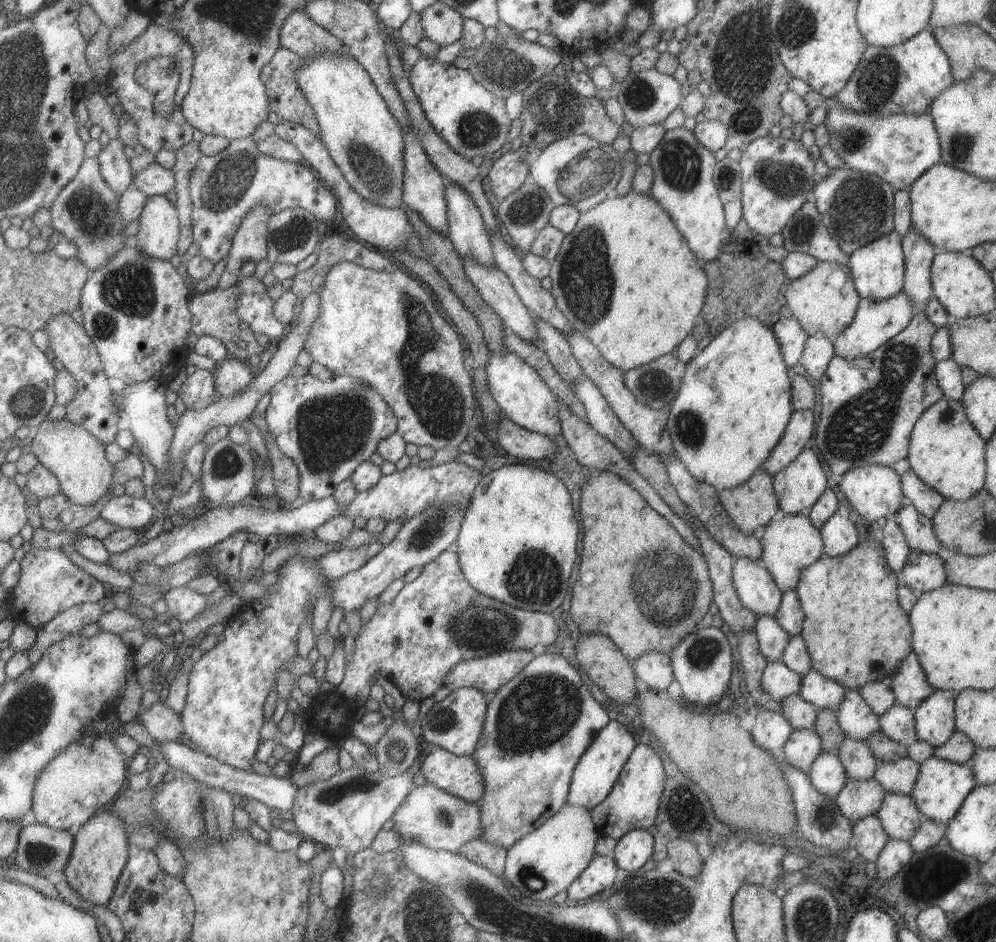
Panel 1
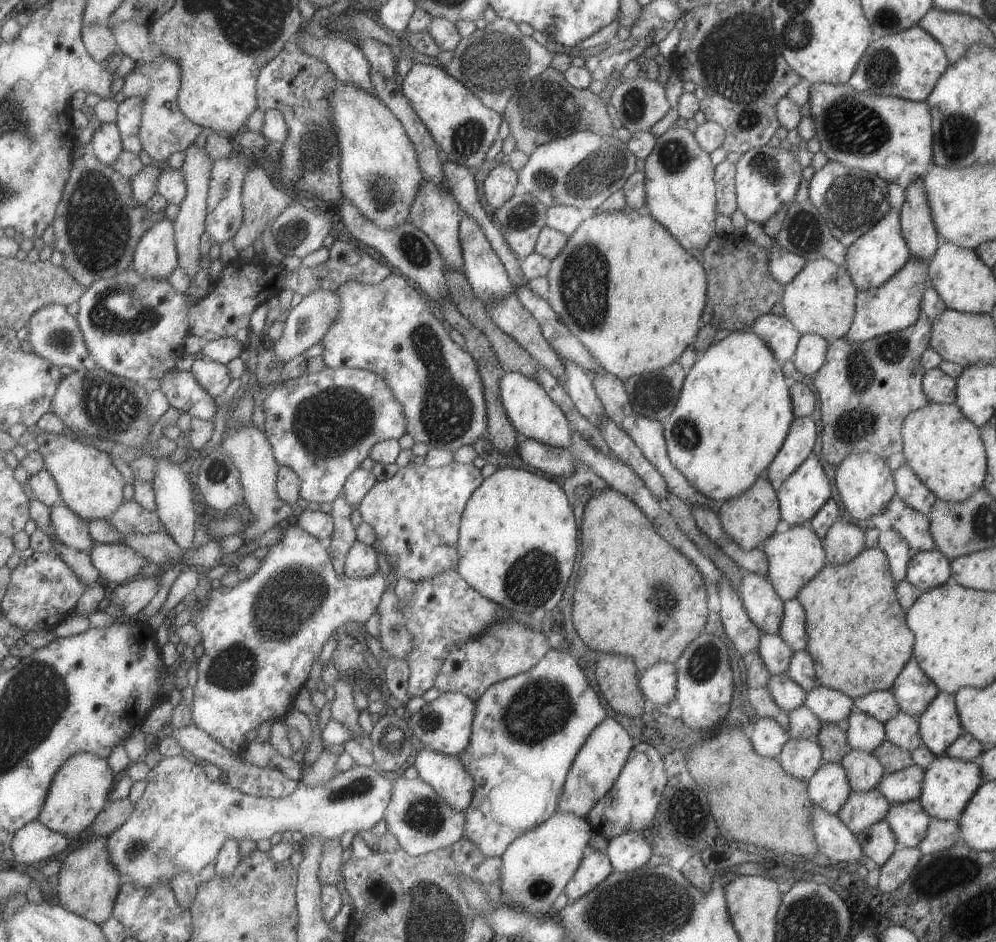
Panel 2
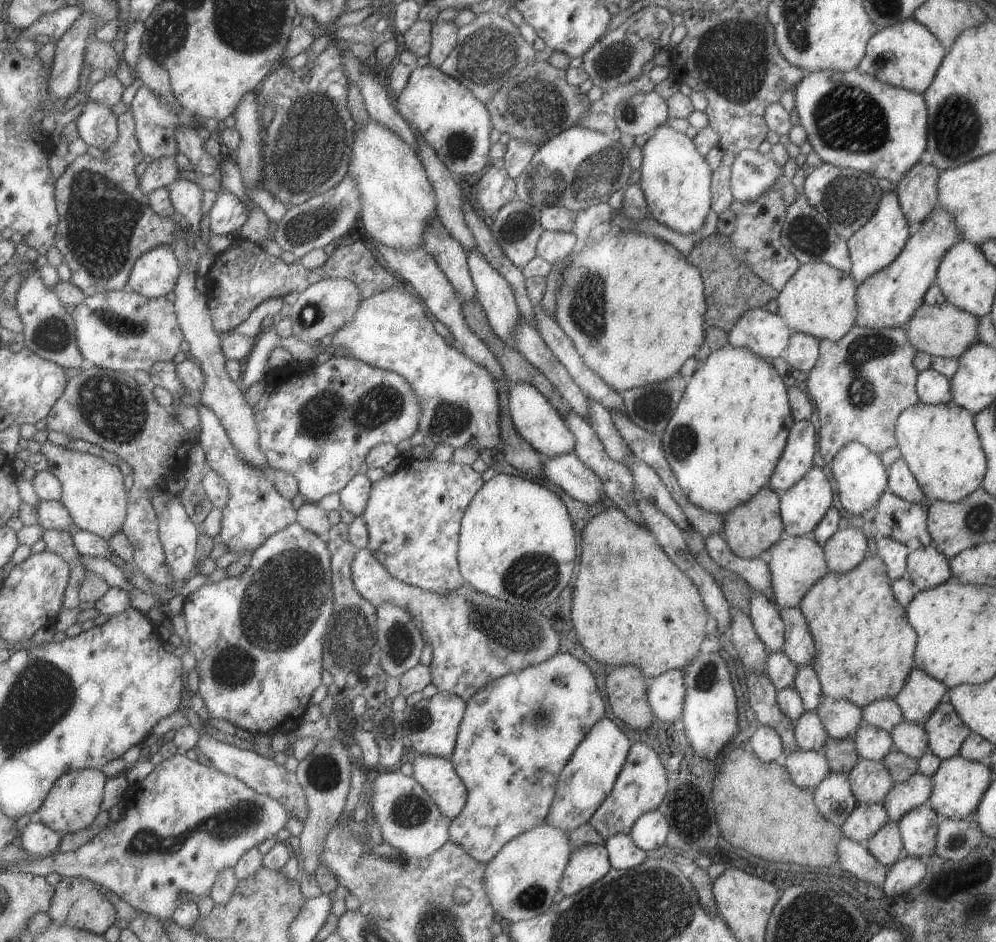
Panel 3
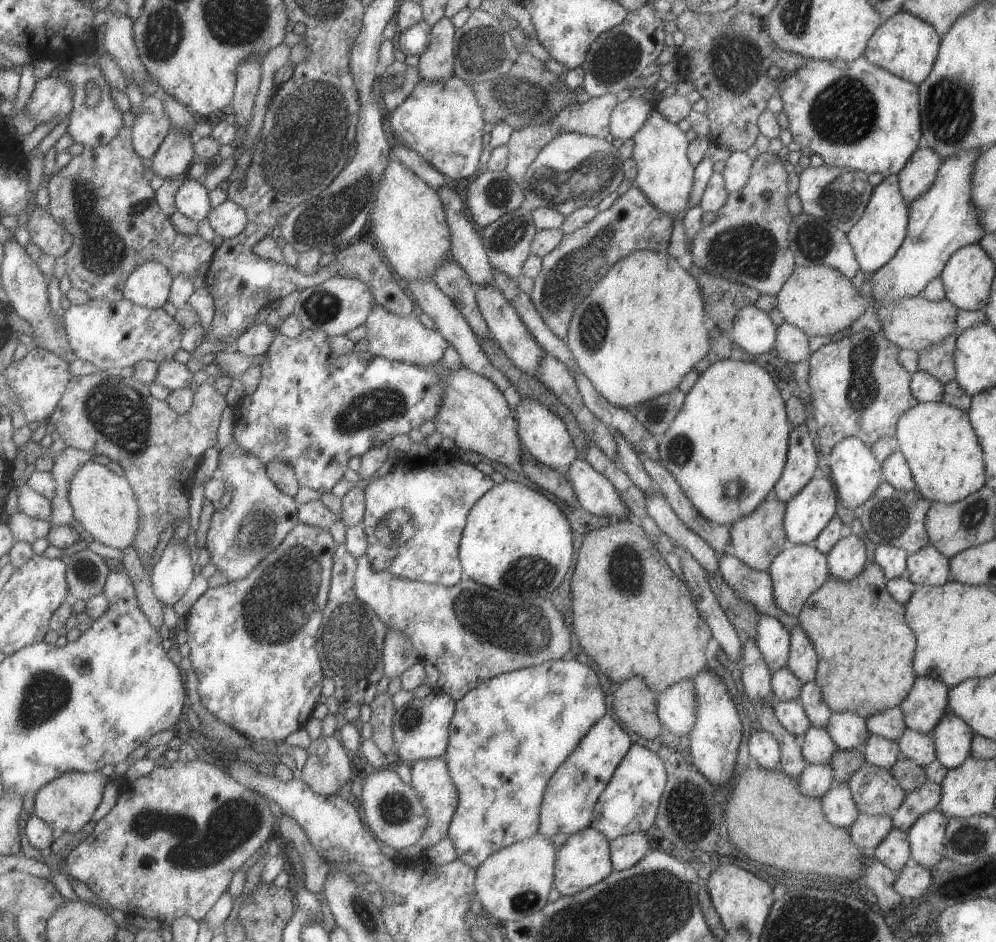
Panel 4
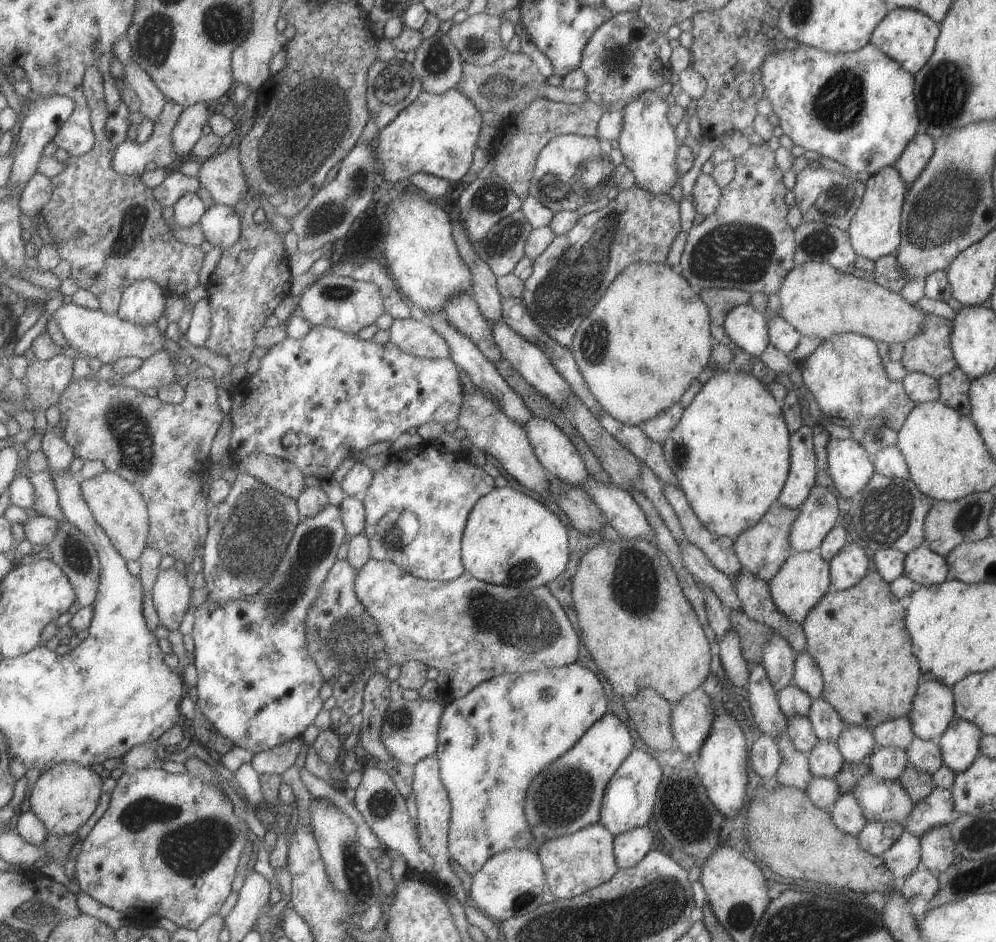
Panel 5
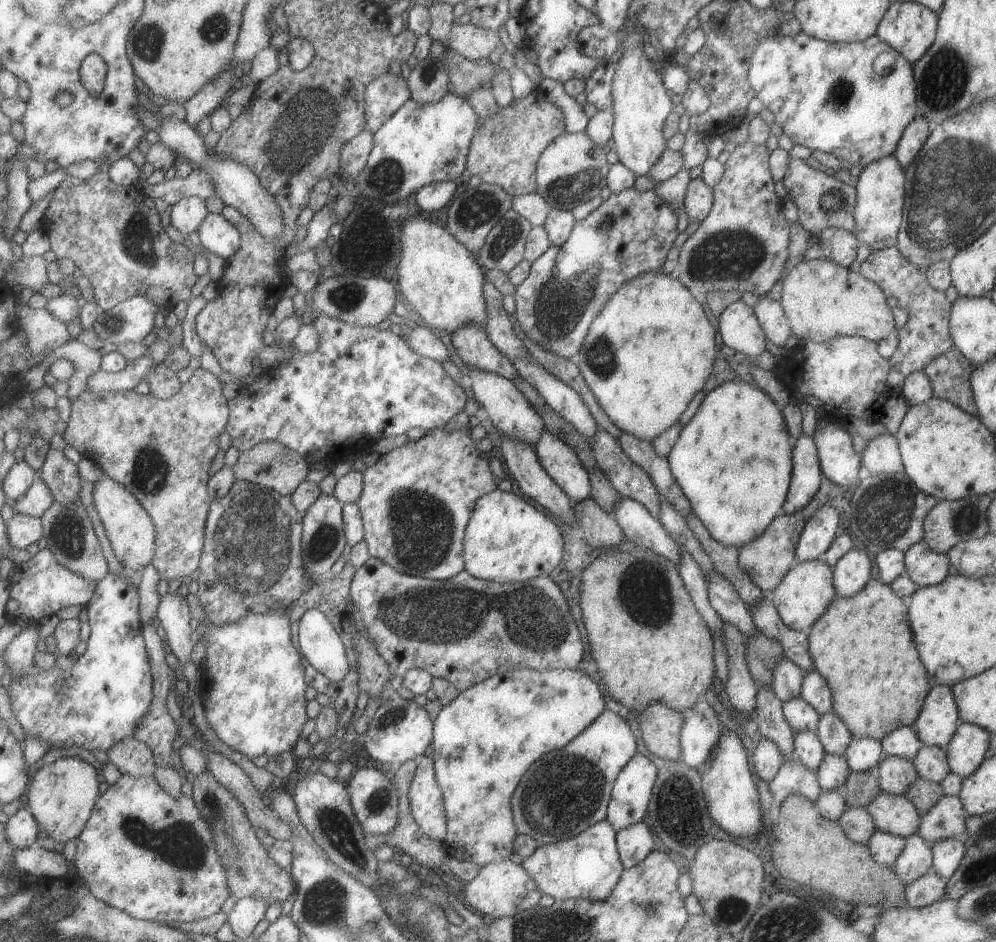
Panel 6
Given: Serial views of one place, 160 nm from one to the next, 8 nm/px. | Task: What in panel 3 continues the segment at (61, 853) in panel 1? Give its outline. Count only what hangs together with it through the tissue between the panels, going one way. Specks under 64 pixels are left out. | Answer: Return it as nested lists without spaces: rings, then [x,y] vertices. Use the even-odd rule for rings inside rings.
[[[33,818],[21,832],[22,849],[33,858],[45,857],[57,852],[63,837],[42,820]]]

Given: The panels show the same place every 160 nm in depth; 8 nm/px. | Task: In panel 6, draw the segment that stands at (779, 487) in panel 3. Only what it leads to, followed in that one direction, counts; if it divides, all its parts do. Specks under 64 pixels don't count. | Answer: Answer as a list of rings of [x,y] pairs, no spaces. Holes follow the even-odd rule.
[[[802,434],[792,448],[790,485],[782,512],[790,515],[801,510],[815,496],[822,477],[815,443]]]

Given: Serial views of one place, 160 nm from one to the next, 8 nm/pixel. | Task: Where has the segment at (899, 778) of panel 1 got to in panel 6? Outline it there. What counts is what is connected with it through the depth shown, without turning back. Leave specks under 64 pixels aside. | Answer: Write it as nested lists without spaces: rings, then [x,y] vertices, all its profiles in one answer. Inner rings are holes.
[[[943,796],[920,816],[917,834],[928,844],[941,839],[953,839],[966,831],[967,815],[958,796]]]

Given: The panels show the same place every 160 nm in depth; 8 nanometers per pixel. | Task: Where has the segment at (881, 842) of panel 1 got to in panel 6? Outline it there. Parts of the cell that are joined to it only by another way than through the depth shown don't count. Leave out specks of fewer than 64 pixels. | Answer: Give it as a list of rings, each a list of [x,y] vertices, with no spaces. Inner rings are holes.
[[[918,834],[905,838],[905,848],[892,864],[894,873],[906,885],[931,871],[932,848]]]

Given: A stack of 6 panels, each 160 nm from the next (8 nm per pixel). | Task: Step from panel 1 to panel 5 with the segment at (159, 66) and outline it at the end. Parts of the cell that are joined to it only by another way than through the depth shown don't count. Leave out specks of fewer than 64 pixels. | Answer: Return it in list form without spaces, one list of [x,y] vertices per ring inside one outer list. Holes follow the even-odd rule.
[[[96,66],[88,68],[88,71],[85,73],[84,91],[85,96],[88,97],[89,108],[92,109],[92,121],[95,123],[96,130],[96,147],[93,148],[93,151],[87,152],[87,154],[84,156],[68,158],[66,161],[67,168],[65,168],[65,171],[52,179],[53,198],[51,198],[51,202],[49,202],[49,204],[43,208],[41,219],[48,225],[52,239],[61,240],[61,242],[59,242],[59,244],[61,244],[61,246],[59,246],[59,248],[61,248],[61,259],[70,263],[72,267],[70,276],[75,280],[79,288],[93,292],[93,294],[95,294],[95,296],[101,300],[101,309],[103,311],[109,312],[109,314],[118,313],[120,311],[122,300],[124,299],[125,290],[127,290],[131,284],[137,283],[137,280],[155,280],[157,284],[159,284],[169,294],[179,294],[180,296],[186,297],[187,294],[191,292],[192,288],[199,285],[199,274],[201,274],[201,268],[203,268],[203,262],[205,262],[205,252],[201,250],[200,246],[196,247],[185,244],[185,242],[181,242],[181,240],[177,240],[177,238],[173,236],[172,228],[169,226],[169,224],[167,224],[165,218],[163,218],[164,206],[157,201],[156,193],[153,188],[145,186],[145,184],[141,182],[139,176],[129,176],[129,174],[121,174],[121,172],[117,172],[117,168],[115,168],[114,164],[117,146],[113,144],[111,140],[109,140],[105,132],[108,108],[106,104],[107,93],[105,92],[104,87],[104,76],[101,74],[101,72],[99,72],[99,69]]]

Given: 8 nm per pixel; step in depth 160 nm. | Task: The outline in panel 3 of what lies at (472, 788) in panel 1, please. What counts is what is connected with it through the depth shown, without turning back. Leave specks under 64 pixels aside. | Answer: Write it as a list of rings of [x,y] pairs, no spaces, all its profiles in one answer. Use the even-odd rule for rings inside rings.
[[[413,754],[410,762],[413,780],[425,789],[443,816],[454,819],[465,804],[467,791],[451,761]]]

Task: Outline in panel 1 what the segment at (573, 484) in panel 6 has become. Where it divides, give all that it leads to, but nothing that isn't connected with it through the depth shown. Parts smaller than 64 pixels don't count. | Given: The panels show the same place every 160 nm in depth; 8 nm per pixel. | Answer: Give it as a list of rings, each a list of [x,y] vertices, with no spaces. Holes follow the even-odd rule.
[[[507,350],[501,355],[490,352],[485,370],[489,392],[506,419],[525,430],[552,439],[562,434],[558,417],[561,402],[533,368],[515,353]]]

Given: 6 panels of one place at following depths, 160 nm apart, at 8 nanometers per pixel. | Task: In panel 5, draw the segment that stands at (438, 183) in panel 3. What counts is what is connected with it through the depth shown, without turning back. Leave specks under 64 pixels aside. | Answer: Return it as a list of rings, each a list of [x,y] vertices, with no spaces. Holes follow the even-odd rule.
[[[459,221],[452,222],[452,237],[455,241],[457,252],[461,255],[461,260],[469,268],[471,274],[471,296],[488,324],[495,324],[502,318],[501,296],[496,287],[496,276],[491,269],[483,262],[475,252],[465,228]]]

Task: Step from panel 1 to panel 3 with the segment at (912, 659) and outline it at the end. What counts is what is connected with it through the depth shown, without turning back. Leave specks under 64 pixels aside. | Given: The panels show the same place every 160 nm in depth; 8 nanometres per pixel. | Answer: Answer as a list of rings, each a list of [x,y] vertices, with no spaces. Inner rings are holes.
[[[913,666],[905,684],[893,700],[901,709],[903,720],[915,724],[925,722],[944,699],[948,688],[937,679]]]

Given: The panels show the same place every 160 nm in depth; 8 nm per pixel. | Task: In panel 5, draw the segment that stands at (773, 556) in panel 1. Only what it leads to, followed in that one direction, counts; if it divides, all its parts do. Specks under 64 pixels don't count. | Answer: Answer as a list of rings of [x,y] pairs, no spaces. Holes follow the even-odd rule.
[[[816,550],[791,553],[789,558],[781,564],[775,576],[768,581],[771,600],[777,611],[789,620],[802,624],[809,608],[813,608],[817,604],[817,600],[820,600],[830,587],[828,566],[829,563],[823,560]]]

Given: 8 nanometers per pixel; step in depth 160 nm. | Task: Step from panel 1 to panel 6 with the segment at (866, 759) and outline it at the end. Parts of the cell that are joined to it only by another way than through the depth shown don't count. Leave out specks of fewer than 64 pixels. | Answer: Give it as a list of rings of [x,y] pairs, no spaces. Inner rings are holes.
[[[879,792],[865,809],[878,831],[904,839],[917,834],[920,814],[905,795]]]

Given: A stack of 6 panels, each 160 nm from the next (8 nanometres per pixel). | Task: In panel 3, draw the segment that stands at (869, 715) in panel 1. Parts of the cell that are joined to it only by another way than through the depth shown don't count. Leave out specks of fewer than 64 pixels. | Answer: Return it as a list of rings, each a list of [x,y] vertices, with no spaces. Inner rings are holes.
[[[863,723],[856,730],[853,742],[861,758],[870,761],[881,761],[894,746],[888,732]]]

